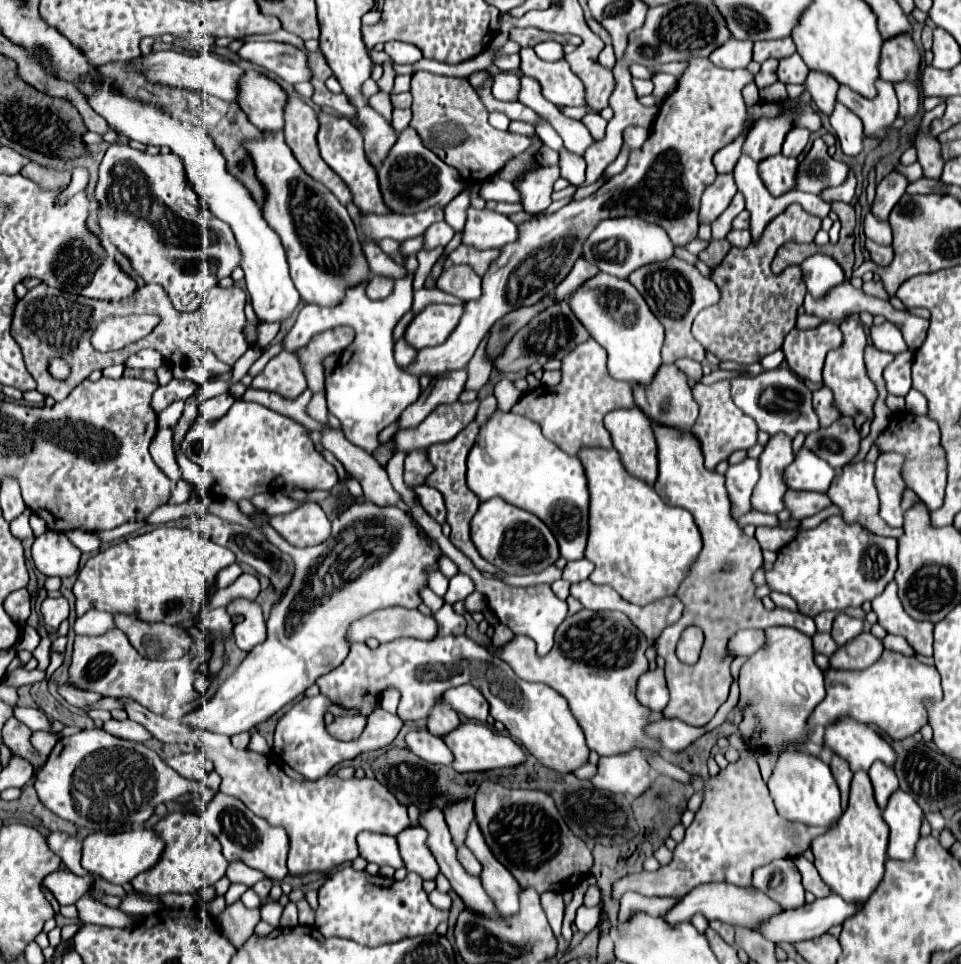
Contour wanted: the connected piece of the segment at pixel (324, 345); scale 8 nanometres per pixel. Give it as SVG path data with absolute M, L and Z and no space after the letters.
M337 326L313 336L307 346L295 350L299 362L303 364L303 374L307 379L308 388L313 393L325 391L323 360L333 352L343 352L351 344L353 336L355 336L353 328Z

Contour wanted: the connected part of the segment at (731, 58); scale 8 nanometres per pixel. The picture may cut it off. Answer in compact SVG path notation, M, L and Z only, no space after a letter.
M729 38L725 44L721 44L717 50L713 50L713 54L709 56L713 64L721 66L721 68L745 68L751 62L751 48L753 42L751 40L735 40Z

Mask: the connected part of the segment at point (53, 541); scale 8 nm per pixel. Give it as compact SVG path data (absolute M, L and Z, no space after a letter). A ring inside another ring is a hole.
M49 530L43 536L35 538L31 546L31 556L35 568L45 576L73 576L79 568L81 552L75 548L63 532Z

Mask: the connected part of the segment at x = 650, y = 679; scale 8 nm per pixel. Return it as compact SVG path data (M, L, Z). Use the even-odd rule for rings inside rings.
M663 668L647 670L637 682L637 702L651 712L661 712L667 706L669 692L663 676Z

